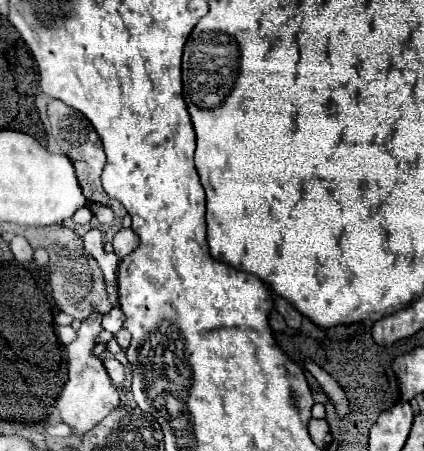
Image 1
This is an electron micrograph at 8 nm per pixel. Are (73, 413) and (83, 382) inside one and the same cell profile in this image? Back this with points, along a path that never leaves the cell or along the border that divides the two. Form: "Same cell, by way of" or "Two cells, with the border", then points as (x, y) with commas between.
Same cell, by way of (81, 398)

